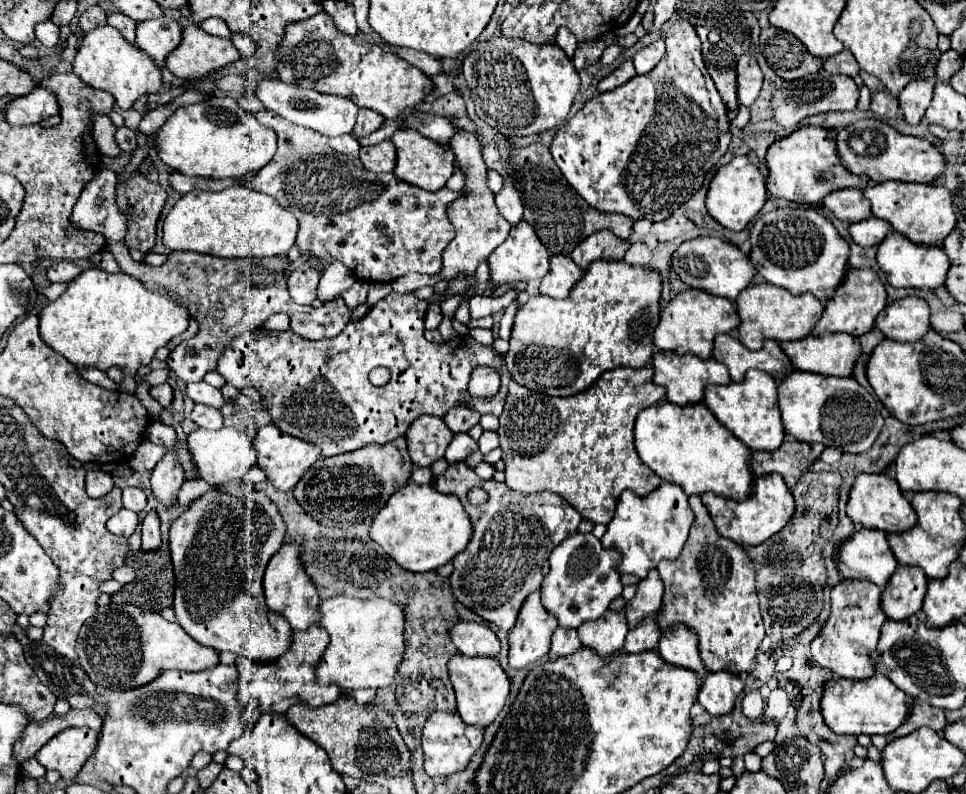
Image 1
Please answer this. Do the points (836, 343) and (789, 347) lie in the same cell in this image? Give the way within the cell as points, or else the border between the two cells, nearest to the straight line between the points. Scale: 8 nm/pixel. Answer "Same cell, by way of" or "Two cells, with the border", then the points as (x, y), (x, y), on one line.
Same cell, by way of (811, 357)

